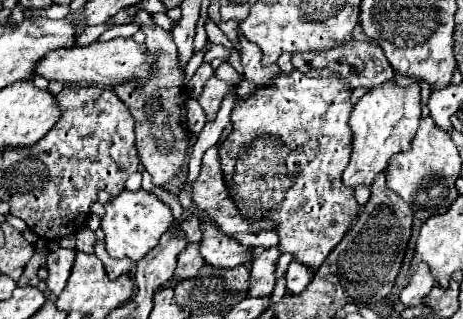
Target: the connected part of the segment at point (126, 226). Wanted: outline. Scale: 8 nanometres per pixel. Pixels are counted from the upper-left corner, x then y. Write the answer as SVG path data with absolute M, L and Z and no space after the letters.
M143 189L139 191L121 191L121 195L111 197L105 203L105 217L101 221L101 229L105 231L105 245L107 253L111 257L123 259L129 257L131 261L143 259L157 243L159 237L169 229L169 225L175 221L171 215L171 209L161 203L153 193L147 193Z

